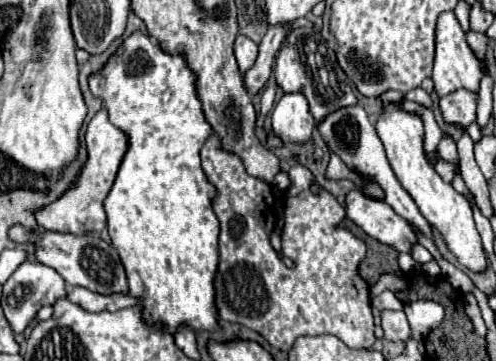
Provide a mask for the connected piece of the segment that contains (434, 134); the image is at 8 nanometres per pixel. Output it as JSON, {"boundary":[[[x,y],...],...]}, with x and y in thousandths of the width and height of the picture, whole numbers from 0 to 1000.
{"boundary":[[[817,280],[813,296],[817,296],[821,307],[841,307],[841,313],[853,324],[853,346],[857,346],[857,418],[861,418],[865,429],[873,429],[873,418],[881,413],[885,385],[893,380],[881,335],[877,335],[877,324],[873,324],[873,313],[869,313],[865,302],[833,285],[833,280]]]}

